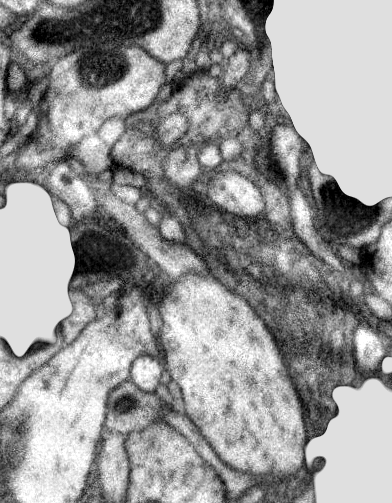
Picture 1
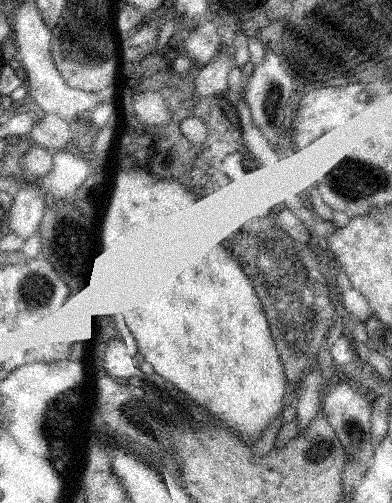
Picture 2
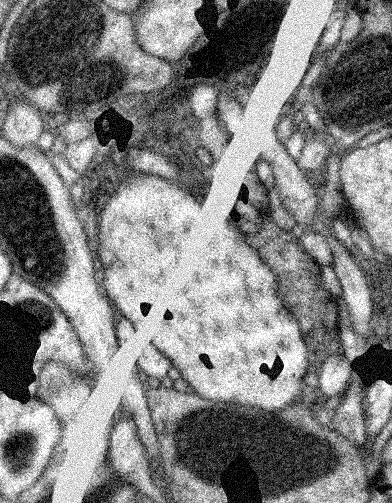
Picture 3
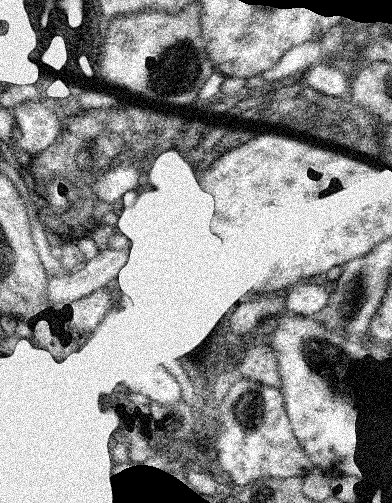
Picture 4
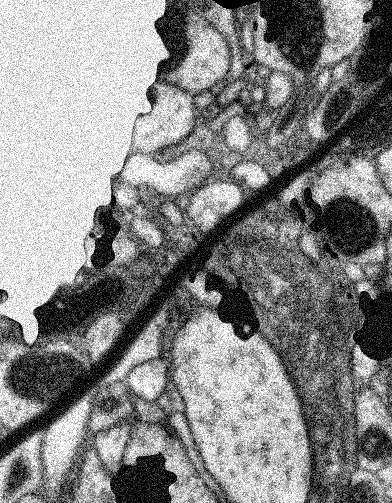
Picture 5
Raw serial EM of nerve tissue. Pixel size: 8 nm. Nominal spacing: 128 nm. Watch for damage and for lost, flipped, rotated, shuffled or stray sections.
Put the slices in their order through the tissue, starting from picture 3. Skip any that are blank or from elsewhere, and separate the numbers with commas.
3, 2, 4, 1, 5

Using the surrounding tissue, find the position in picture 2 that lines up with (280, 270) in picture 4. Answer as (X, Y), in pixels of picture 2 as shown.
(146, 317)

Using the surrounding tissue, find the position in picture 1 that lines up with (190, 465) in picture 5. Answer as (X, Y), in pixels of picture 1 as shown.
(193, 456)

